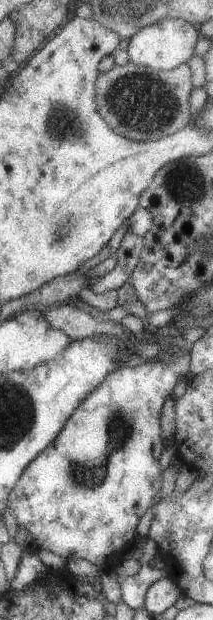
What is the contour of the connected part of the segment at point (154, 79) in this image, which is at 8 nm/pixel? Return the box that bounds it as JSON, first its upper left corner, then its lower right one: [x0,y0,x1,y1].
[94,61,193,142]

